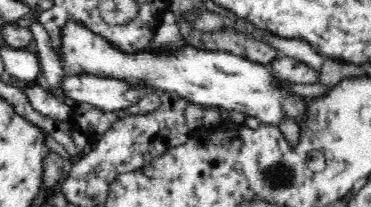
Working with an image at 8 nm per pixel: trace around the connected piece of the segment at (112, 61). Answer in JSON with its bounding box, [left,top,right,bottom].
[61,22,310,127]

